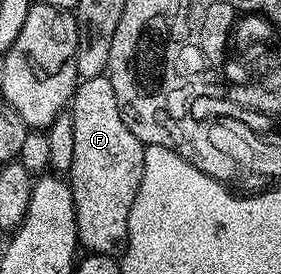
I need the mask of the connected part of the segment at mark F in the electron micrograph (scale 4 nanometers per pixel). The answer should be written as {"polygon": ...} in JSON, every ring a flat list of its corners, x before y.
{"polygon":[[107,75,80,80,70,101,74,122,74,162,70,187,76,211,76,239,81,249,119,257,128,247,130,206,142,186,146,145,134,136,120,113]]}

